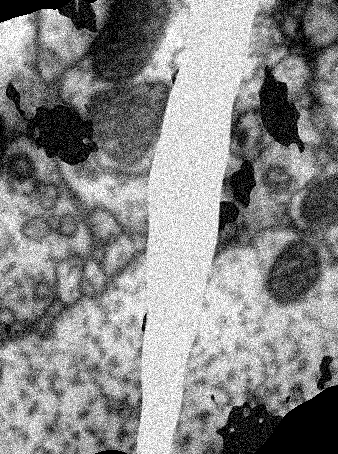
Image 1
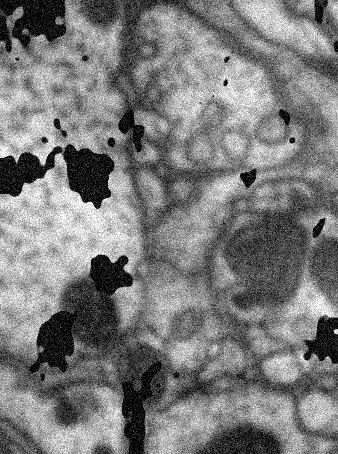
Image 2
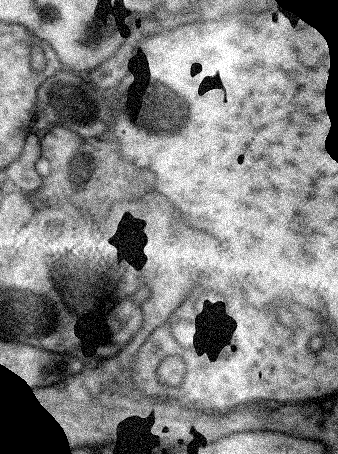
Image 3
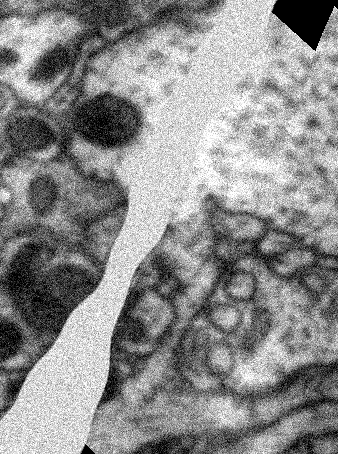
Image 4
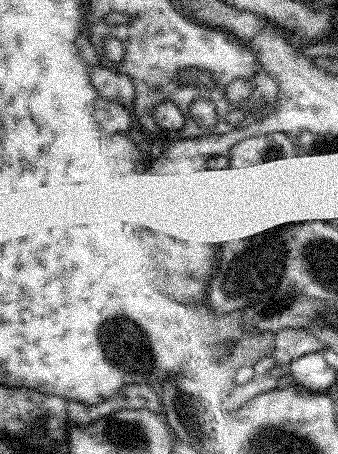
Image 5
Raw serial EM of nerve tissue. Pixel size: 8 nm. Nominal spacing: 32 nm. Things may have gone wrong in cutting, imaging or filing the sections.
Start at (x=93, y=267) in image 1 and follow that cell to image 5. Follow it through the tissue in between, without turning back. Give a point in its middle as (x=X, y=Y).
(x=116, y=118)

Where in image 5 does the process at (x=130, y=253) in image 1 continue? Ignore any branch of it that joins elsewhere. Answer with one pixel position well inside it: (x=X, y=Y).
(x=124, y=155)

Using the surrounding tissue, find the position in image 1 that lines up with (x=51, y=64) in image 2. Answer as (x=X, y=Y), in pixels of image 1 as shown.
(x=58, y=398)

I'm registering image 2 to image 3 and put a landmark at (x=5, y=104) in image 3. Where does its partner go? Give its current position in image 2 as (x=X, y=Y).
(x=198, y=421)

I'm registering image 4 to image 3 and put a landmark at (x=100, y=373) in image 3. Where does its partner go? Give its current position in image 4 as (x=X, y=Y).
(x=147, y=373)

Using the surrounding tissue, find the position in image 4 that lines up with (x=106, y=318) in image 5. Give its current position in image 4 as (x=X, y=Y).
(x=138, y=124)

